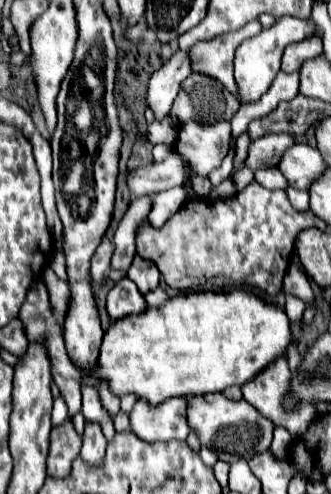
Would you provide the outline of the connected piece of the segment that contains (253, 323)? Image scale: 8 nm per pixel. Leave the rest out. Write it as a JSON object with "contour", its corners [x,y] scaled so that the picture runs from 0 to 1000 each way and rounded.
{"contour":[[[571,591],[505,607],[492,619],[444,623],[426,636],[390,636],[335,652],[311,680],[293,741],[281,753],[251,753],[245,781],[287,785],[323,773],[353,806],[402,798],[468,826],[529,802],[601,802],[668,794],[692,781],[734,781],[734,773],[782,757],[831,717],[861,717],[873,684],[867,636],[825,615],[801,615],[758,591]]]}

